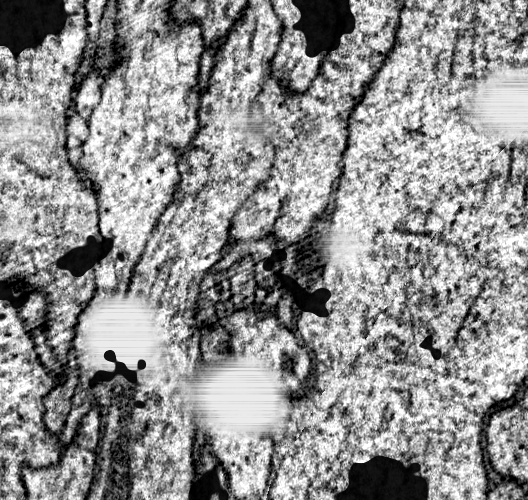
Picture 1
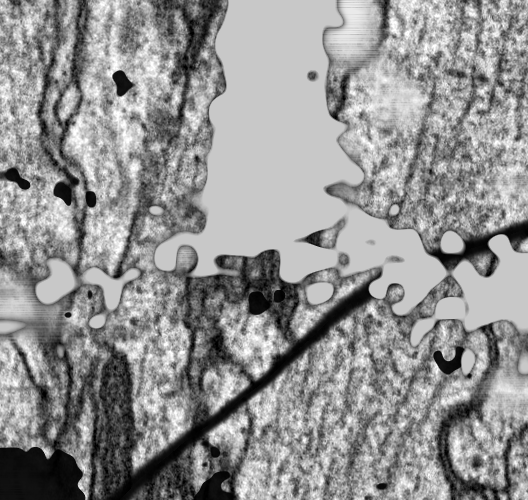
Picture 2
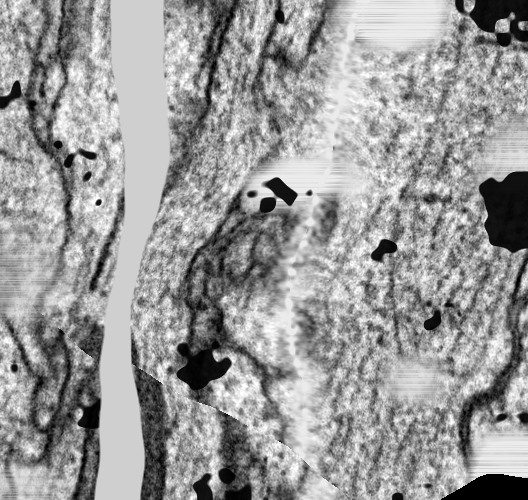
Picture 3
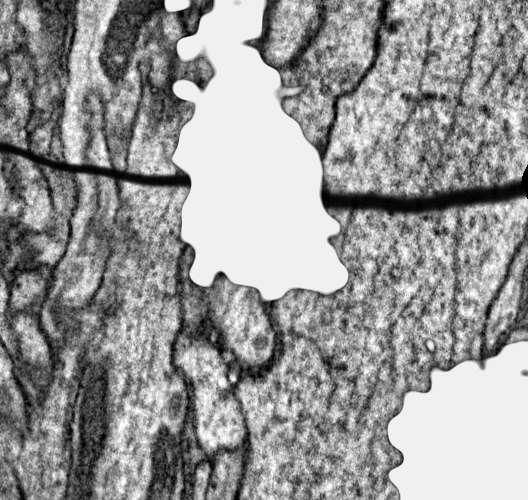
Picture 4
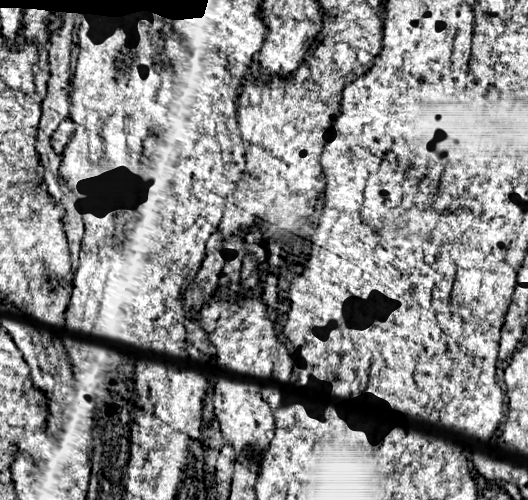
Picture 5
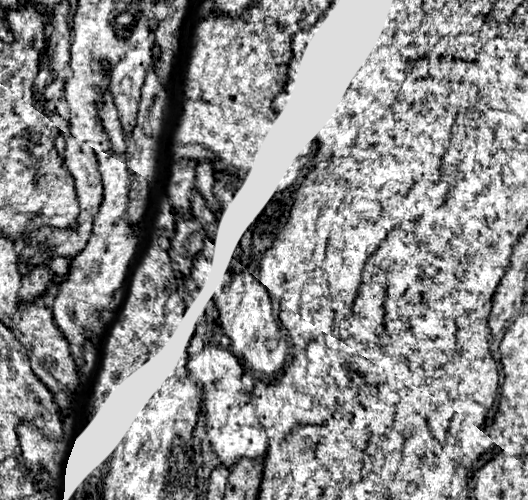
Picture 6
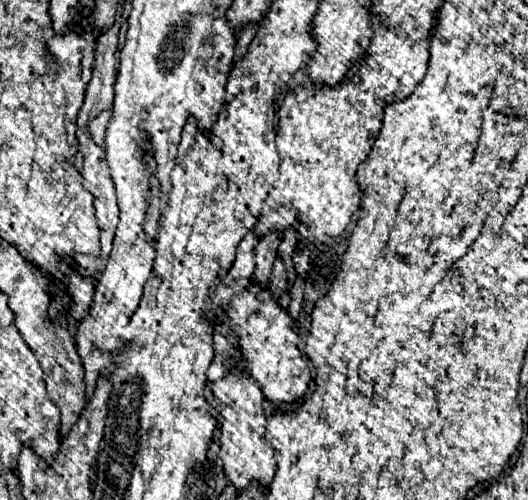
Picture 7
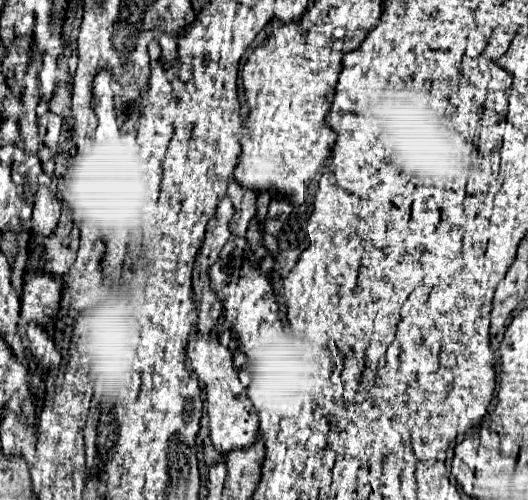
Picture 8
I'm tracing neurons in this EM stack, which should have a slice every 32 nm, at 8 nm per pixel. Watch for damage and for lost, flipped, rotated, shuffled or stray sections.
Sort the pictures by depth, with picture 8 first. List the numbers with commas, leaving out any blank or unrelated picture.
8, 4, 6, 7, 5, 2, 3, 1

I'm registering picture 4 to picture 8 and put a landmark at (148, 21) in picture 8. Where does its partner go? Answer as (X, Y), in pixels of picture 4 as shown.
(139, 38)

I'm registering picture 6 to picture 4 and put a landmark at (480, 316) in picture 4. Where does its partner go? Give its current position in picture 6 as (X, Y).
(484, 305)

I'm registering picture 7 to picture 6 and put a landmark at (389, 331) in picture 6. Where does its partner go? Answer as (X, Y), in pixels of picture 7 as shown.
(427, 380)

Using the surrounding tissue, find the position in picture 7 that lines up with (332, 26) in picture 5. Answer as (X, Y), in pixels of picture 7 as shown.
(377, 47)

